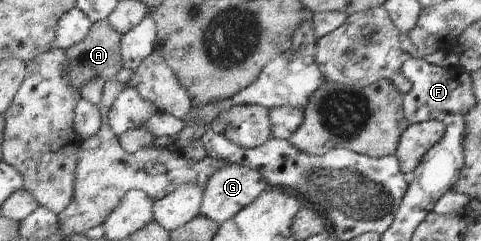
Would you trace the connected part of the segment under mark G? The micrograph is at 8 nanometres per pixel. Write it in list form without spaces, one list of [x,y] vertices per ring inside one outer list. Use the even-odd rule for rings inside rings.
[[[230,163],[209,178],[203,192],[201,214],[221,225],[268,188],[265,178],[256,170]]]

